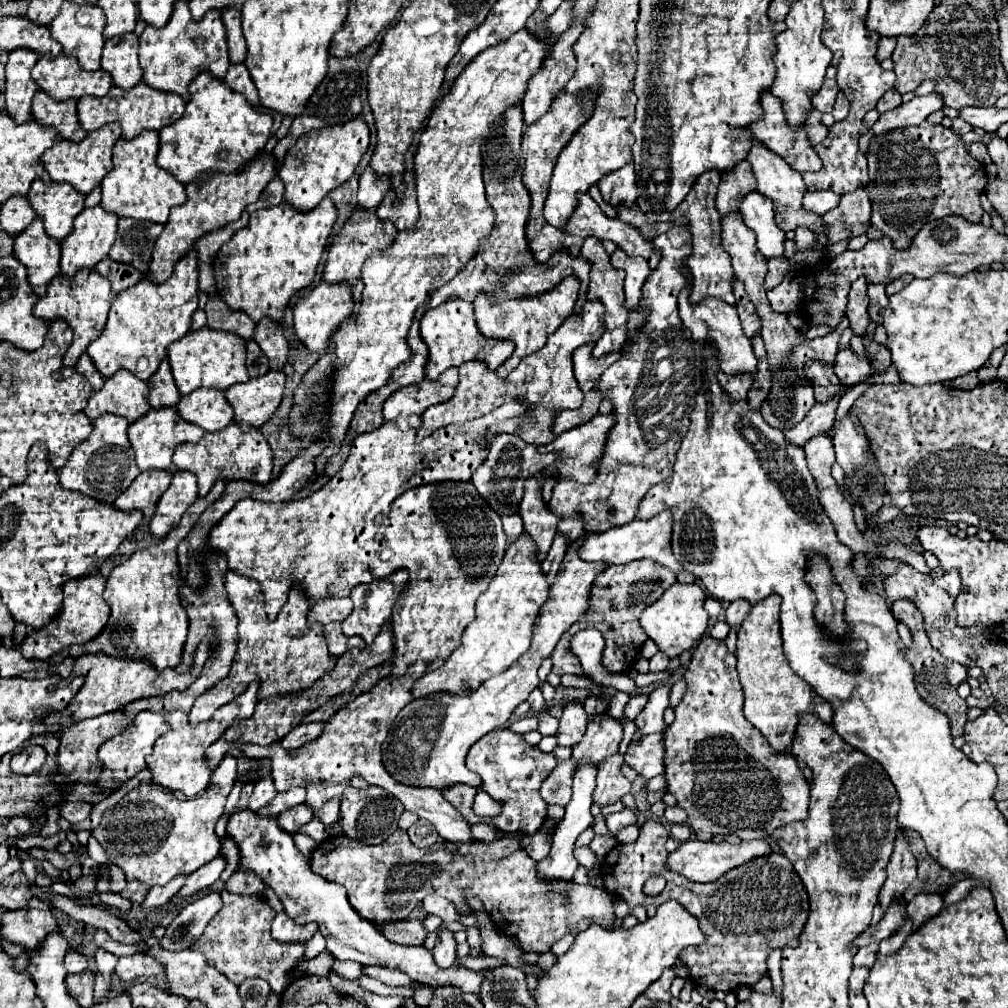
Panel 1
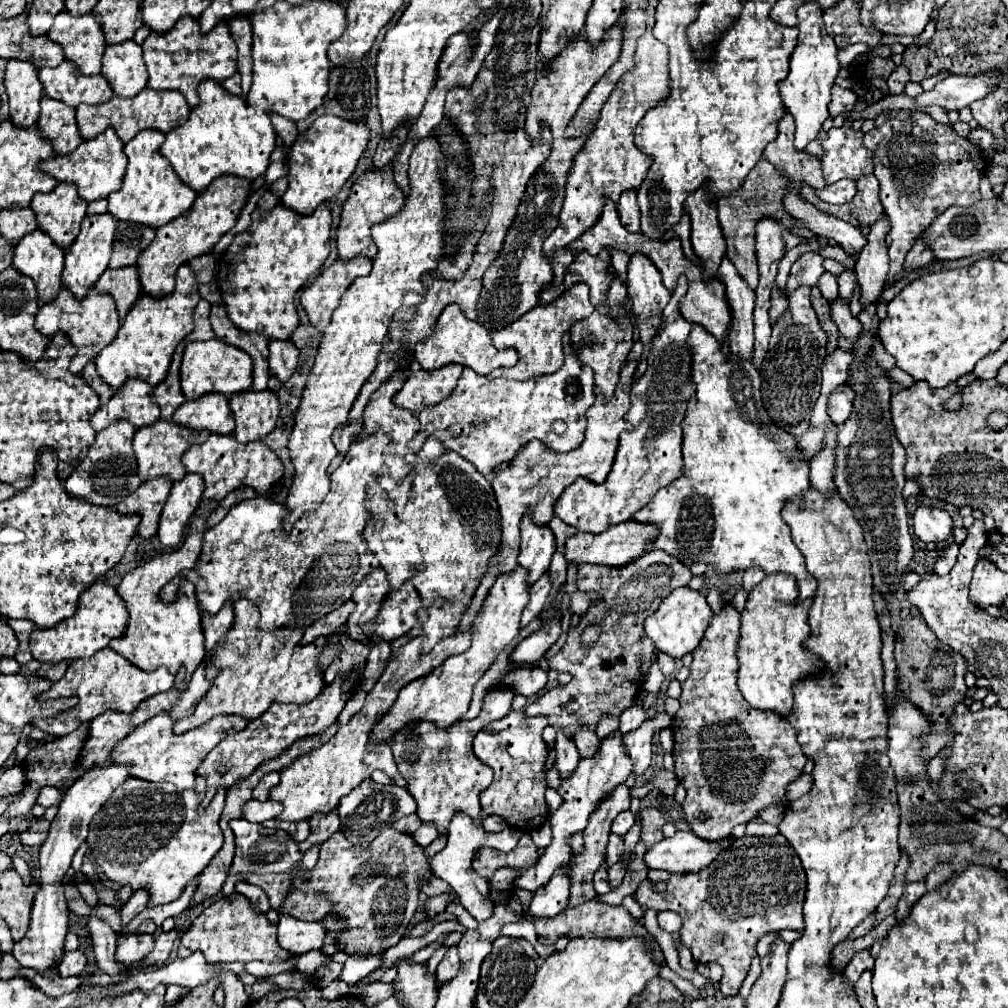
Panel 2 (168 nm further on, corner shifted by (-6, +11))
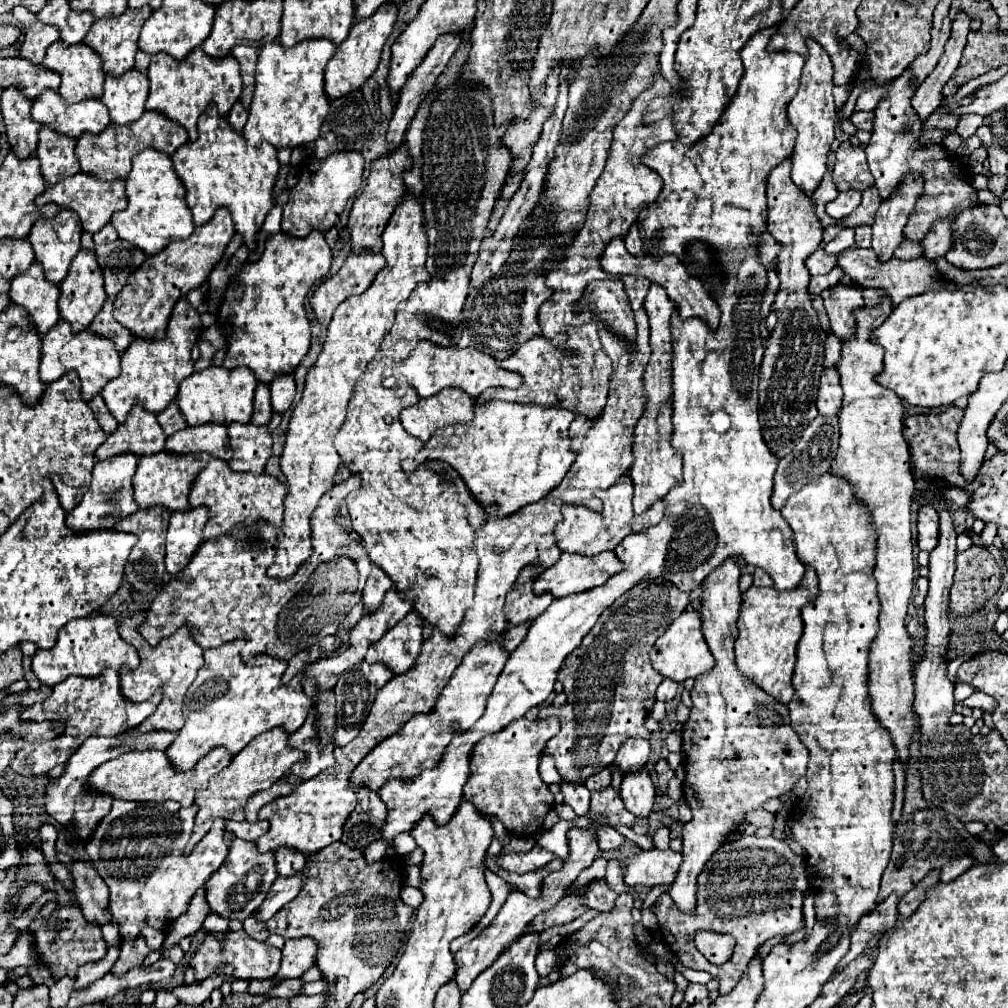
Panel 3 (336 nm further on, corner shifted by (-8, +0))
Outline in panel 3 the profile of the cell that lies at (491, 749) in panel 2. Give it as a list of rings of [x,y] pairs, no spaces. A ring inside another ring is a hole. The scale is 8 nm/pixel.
[[[556,717],[548,719],[520,719],[510,723],[504,731],[484,737],[472,751],[470,779],[464,785],[464,795],[476,805],[480,813],[498,817],[512,835],[534,837],[542,829],[544,815],[554,805],[554,795],[538,775],[542,749],[560,731]]]

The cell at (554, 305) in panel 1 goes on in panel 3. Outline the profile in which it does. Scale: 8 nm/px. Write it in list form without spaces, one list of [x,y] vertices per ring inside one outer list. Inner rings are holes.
[[[586,323],[582,327],[568,327],[568,347],[576,349],[576,357],[564,355],[546,343],[544,337],[530,339],[516,351],[516,355],[508,357],[500,365],[508,371],[516,371],[524,377],[524,383],[518,389],[502,387],[488,388],[476,399],[478,405],[484,405],[492,399],[502,399],[510,403],[536,403],[542,407],[562,407],[568,411],[576,411],[576,415],[584,415],[586,419],[596,419],[602,415],[608,397],[608,371],[610,371],[610,357],[602,351],[602,343],[598,339],[598,325]]]

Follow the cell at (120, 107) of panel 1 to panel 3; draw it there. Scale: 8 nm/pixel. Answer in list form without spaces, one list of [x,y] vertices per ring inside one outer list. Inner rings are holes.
[[[146,111],[142,119],[132,125],[118,127],[112,123],[100,135],[84,135],[84,139],[76,141],[76,157],[80,161],[82,171],[88,175],[94,175],[98,179],[126,179],[132,167],[132,157],[138,155],[140,151],[152,147],[156,151],[172,155],[186,141],[188,141],[186,131],[178,123],[164,119],[164,115],[152,115],[150,111]]]

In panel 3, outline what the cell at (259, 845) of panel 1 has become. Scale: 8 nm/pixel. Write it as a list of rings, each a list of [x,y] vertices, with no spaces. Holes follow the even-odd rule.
[[[232,839],[226,861],[206,883],[206,901],[210,905],[210,911],[220,917],[226,917],[226,919],[244,921],[264,901],[264,897],[270,889],[270,883],[274,883],[274,879],[276,879],[276,863],[274,863],[274,855],[270,851],[264,855],[256,855],[254,843],[244,843],[242,839]]]

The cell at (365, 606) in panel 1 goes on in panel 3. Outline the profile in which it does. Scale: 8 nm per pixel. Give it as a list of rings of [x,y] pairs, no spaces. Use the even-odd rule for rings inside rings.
[[[412,611],[368,649],[368,663],[384,663],[394,675],[410,671],[422,651],[422,619]]]

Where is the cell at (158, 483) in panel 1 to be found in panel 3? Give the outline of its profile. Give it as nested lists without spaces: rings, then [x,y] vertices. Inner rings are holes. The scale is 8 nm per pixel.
[[[150,507],[150,509],[138,509],[134,515],[128,519],[122,519],[116,523],[116,531],[132,533],[138,537],[138,543],[134,545],[126,567],[124,567],[124,579],[130,587],[134,587],[140,593],[150,593],[164,581],[164,541],[166,541],[166,529],[168,529],[168,511],[160,511],[160,507]]]

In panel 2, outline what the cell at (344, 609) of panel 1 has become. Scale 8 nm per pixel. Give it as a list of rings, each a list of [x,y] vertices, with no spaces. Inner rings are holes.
[[[346,600],[340,608],[336,608],[334,612],[326,614],[324,618],[316,620],[314,624],[310,624],[310,626],[306,628],[306,632],[304,632],[302,644],[310,644],[310,642],[312,642],[314,638],[318,638],[318,636],[330,636],[330,634],[334,634],[338,628],[342,628],[342,626],[346,624],[346,620],[348,620],[348,616],[354,612],[354,608],[356,608],[354,600]]]

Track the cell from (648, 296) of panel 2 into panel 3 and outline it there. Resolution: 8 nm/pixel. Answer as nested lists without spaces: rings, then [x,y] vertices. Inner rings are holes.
[[[652,283],[650,291],[644,301],[644,309],[650,317],[650,347],[652,357],[644,373],[644,389],[648,395],[646,411],[636,425],[634,435],[634,465],[630,469],[632,483],[634,483],[634,513],[640,515],[652,507],[654,501],[664,499],[666,493],[676,485],[682,483],[682,455],[672,447],[672,331],[670,331],[670,315],[674,311],[674,301],[666,295],[666,291]]]

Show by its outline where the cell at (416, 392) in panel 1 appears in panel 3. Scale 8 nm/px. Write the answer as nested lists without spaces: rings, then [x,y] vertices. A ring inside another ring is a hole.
[[[440,391],[432,399],[420,399],[416,405],[406,407],[400,413],[404,429],[426,443],[436,429],[456,425],[456,423],[472,423],[474,409],[472,399],[464,395],[464,391]]]

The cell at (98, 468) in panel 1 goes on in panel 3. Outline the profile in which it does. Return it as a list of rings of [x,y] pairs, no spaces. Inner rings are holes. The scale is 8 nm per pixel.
[[[116,455],[116,459],[106,459],[104,463],[96,463],[88,491],[84,493],[78,507],[66,515],[68,527],[74,533],[112,529],[116,521],[136,513],[138,507],[136,507],[136,501],[132,499],[132,477],[136,467],[138,467],[136,455]]]

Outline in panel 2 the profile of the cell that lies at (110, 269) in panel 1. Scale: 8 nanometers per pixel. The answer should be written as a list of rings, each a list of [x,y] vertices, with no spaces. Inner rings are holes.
[[[126,266],[126,268],[108,268],[96,282],[98,292],[110,292],[118,304],[118,314],[120,318],[126,316],[130,310],[130,304],[140,294],[140,278],[138,278],[138,268],[136,266]]]

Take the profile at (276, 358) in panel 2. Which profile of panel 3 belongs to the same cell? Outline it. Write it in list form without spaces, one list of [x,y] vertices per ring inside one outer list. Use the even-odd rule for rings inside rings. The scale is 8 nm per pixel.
[[[278,375],[270,383],[270,393],[272,393],[272,411],[278,415],[286,413],[294,401],[294,393],[296,393],[294,377],[292,375]]]

